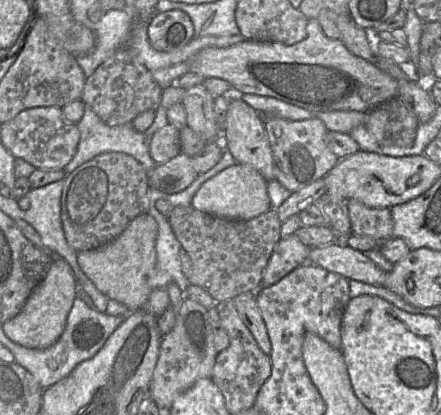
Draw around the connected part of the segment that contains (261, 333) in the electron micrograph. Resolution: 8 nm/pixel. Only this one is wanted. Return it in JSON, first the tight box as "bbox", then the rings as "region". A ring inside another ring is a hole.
{"bbox":[233,293,271,355],"region":[[[243,293],[236,296],[233,302],[240,318],[251,332],[260,349],[266,355],[270,355],[271,343],[266,325],[256,302],[256,295],[254,293]]]}

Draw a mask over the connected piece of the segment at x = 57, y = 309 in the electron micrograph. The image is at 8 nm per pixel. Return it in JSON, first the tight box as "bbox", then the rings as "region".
{"bbox":[3,258,76,349],"region":[[[55,258],[45,278],[33,290],[22,311],[3,324],[5,335],[13,342],[31,349],[46,349],[54,345],[66,327],[72,308],[76,278],[63,258]]]}

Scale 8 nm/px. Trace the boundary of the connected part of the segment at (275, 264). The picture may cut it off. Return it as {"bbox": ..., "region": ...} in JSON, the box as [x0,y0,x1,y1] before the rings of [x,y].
{"bbox":[262,234,310,286],"region":[[[295,234],[281,238],[275,245],[263,271],[262,284],[271,286],[300,265],[309,263],[310,249]]]}

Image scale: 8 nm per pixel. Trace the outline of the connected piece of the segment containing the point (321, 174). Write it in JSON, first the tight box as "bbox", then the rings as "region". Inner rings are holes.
{"bbox":[264,116,339,192],"region":[[[269,116],[264,118],[264,129],[273,154],[274,179],[290,192],[324,178],[339,161],[326,143],[326,126],[315,116],[300,121]]]}

